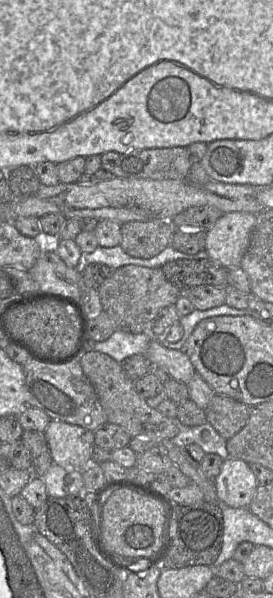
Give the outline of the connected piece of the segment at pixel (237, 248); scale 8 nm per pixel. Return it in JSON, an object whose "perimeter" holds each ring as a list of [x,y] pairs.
{"perimeter":[[[228,212],[215,222],[207,231],[205,252],[208,257],[227,269],[240,266],[240,262],[249,246],[256,223],[256,215],[249,212]]]}

